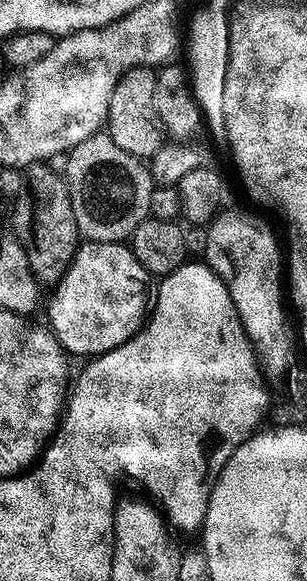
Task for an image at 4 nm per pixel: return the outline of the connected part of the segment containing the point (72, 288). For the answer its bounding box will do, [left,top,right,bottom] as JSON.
[47,242,151,357]

